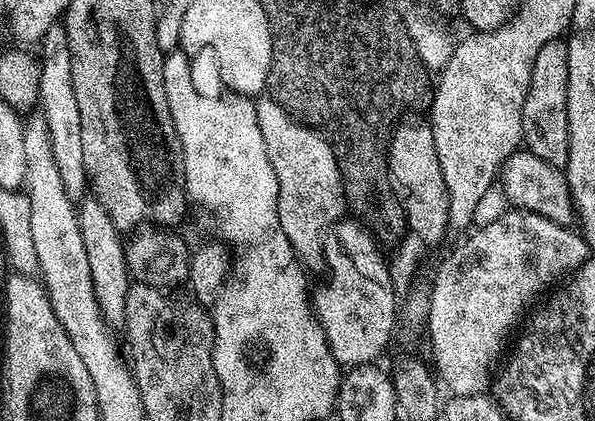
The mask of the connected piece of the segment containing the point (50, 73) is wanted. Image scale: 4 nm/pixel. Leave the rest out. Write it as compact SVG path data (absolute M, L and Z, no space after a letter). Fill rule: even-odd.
M65 27L50 28L48 34L42 37L40 47L40 110L47 120L47 130L51 134L52 150L63 178L64 190L72 201L78 202L87 195L88 177L84 166L84 141L80 138L80 105L76 102L76 90L72 86L72 54Z

